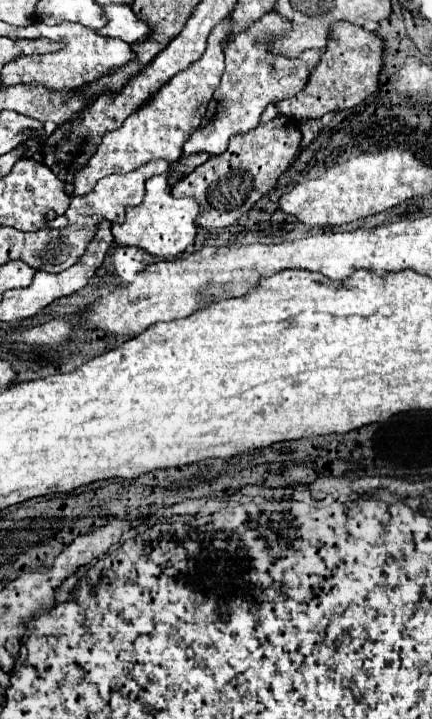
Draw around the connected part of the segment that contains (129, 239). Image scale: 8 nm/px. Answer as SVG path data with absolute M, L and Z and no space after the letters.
M173 171L153 175L147 181L147 195L141 205L127 207L123 223L113 223L111 233L117 245L133 245L139 247L159 259L175 259L179 257L193 241L197 233L197 217L199 217L199 203L193 197L173 197L169 177Z

